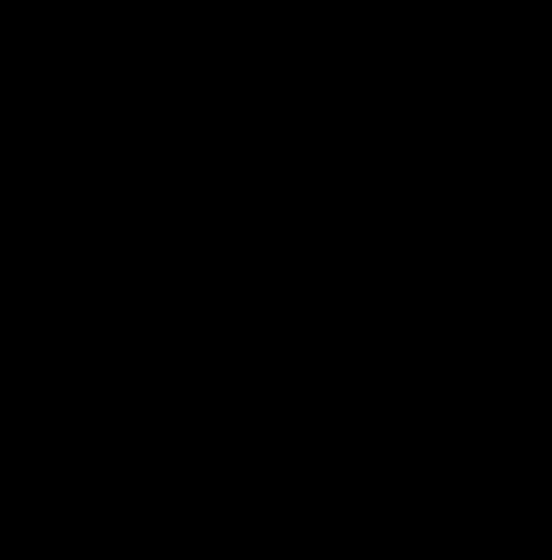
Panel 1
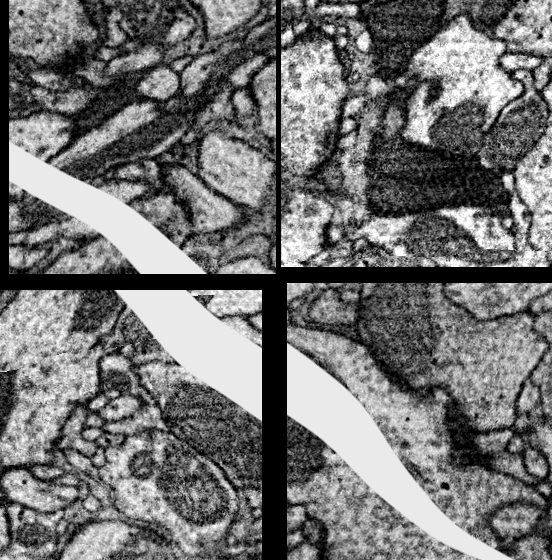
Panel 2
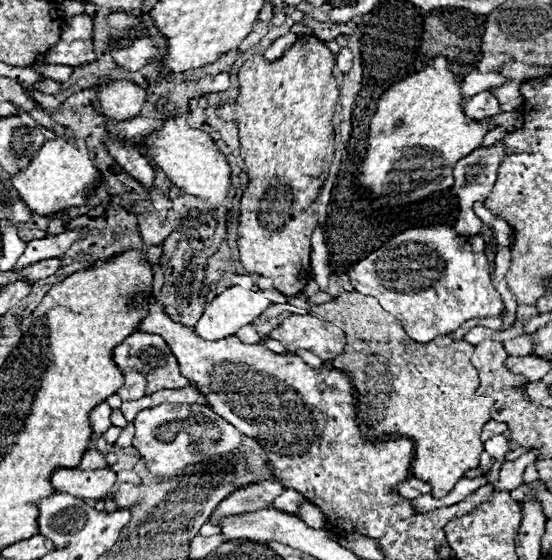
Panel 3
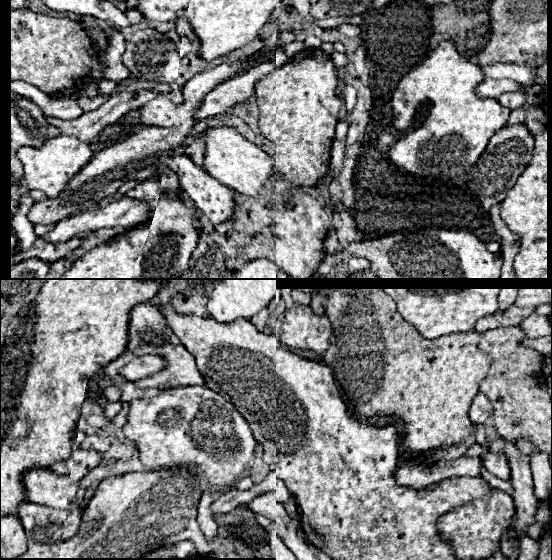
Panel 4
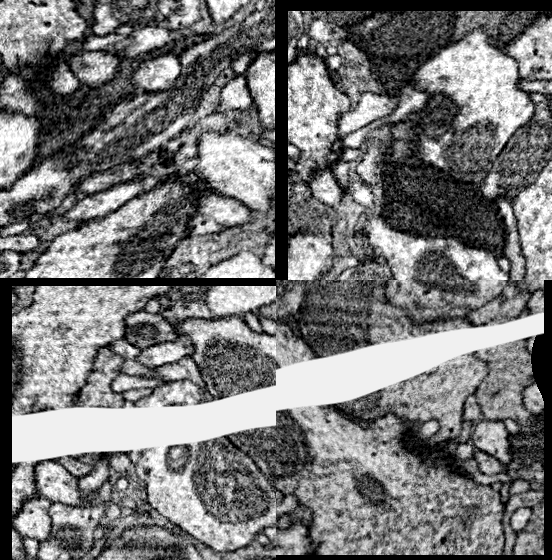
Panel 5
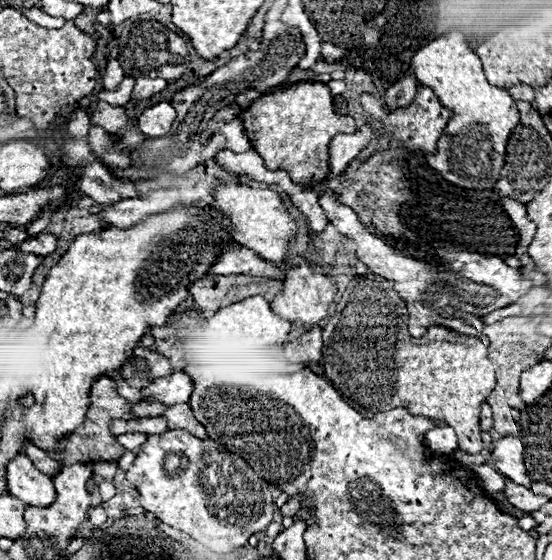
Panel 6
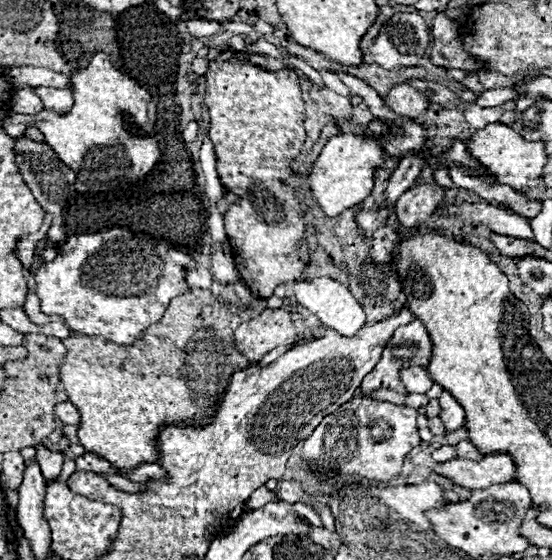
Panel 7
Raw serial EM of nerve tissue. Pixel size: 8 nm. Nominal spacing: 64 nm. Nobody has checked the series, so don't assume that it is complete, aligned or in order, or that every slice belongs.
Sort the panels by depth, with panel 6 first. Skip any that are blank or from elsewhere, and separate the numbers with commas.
6, 5, 2, 4, 7, 3

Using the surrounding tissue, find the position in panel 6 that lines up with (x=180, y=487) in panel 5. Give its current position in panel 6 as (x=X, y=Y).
(x=178, y=492)

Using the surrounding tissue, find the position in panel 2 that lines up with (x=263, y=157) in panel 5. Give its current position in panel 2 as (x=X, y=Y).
(x=268, y=168)

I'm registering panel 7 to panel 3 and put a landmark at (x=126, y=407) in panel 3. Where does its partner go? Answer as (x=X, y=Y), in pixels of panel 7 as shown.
(x=424, y=402)

